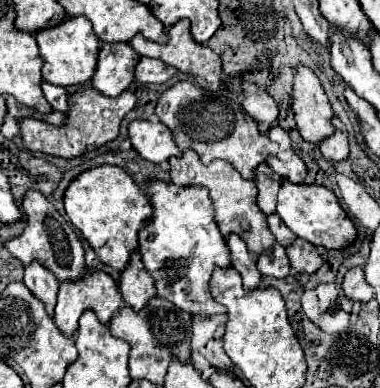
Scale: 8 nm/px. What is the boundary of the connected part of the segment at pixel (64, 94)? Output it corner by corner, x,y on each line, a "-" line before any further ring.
42,83
42,91
44,91
44,97
46,101
52,105
52,109
56,111
68,111
68,91
64,87
56,87
56,85
50,85
50,83

